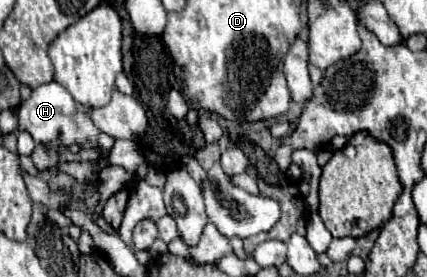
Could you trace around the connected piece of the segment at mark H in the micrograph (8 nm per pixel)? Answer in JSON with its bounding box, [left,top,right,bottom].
[17,80,113,150]

